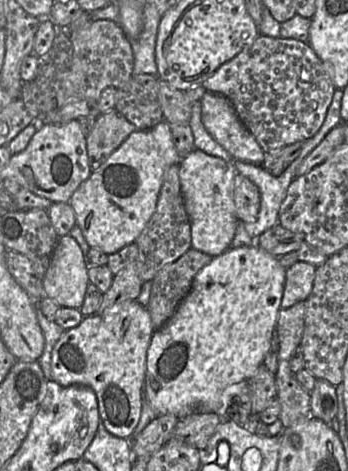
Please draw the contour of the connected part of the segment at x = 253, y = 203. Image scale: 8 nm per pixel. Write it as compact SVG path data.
M238 172L234 178L233 199L237 219L243 223L255 222L261 205L259 189Z

